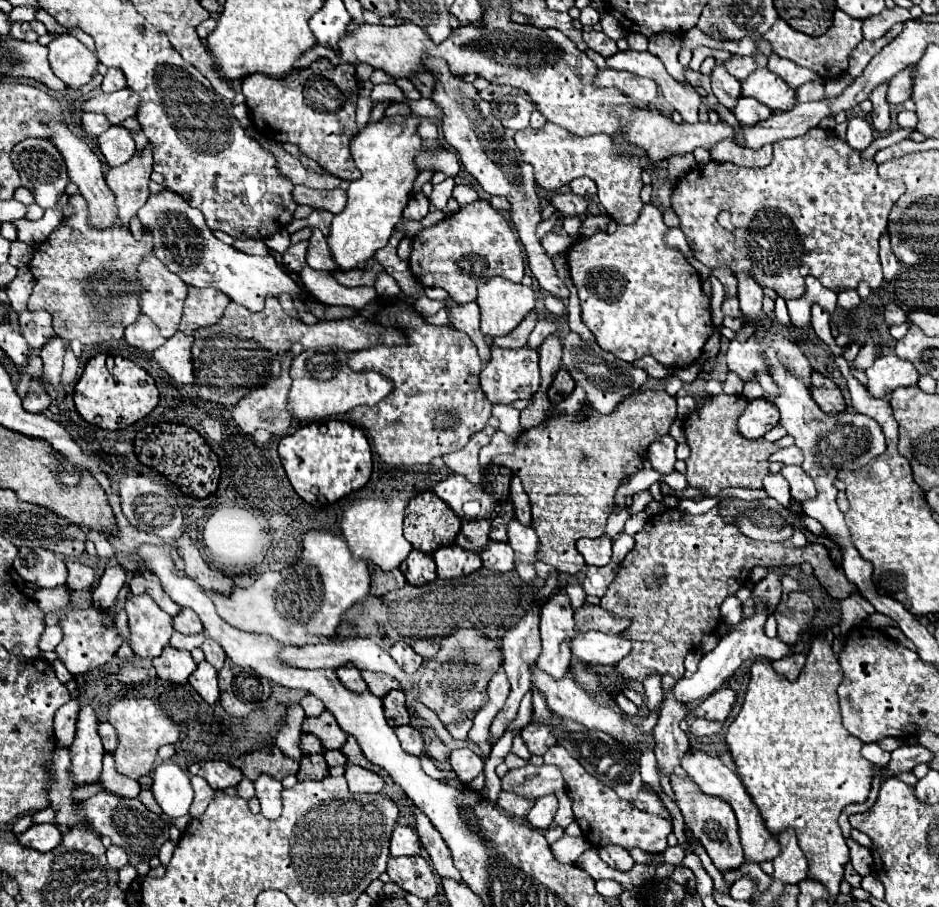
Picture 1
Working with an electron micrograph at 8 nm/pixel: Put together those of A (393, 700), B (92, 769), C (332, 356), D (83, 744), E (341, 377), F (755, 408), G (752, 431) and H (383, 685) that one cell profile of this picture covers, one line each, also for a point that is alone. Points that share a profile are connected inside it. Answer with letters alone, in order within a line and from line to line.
A
B D
C E
F G
H

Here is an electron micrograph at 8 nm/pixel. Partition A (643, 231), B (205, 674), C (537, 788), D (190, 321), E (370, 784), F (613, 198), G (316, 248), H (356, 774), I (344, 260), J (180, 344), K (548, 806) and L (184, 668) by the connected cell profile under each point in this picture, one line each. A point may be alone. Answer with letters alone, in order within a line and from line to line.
A
B
C
D
E H
F
G
I
J
K
L

